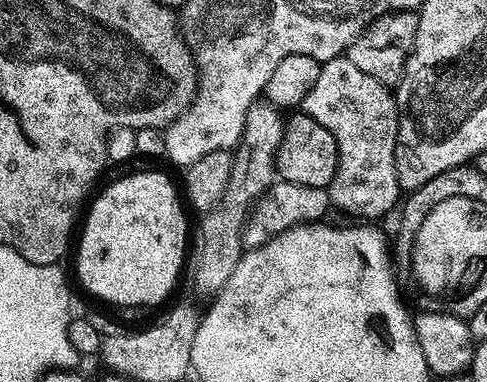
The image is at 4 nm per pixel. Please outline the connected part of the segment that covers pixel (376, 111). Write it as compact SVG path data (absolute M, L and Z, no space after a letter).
M341 55L321 64L318 79L314 87L306 95L302 106L303 112L310 115L330 135L334 135L334 143L338 147L338 163L334 171L334 179L328 184L328 199L344 213L349 213L352 219L372 219L368 217L384 217L392 208L397 208L402 197L398 183L398 175L394 167L394 151L398 135L398 107L393 90L384 85L374 75L366 75L359 67L354 67L346 55Z

